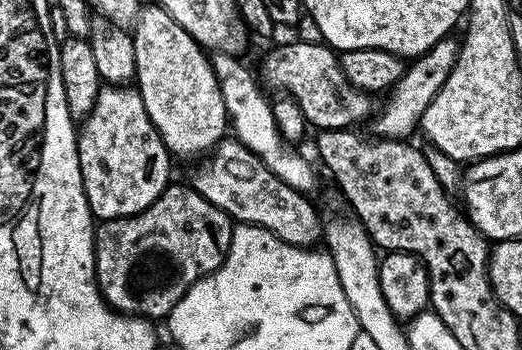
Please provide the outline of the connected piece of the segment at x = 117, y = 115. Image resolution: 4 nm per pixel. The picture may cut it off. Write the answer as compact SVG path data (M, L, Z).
M131 85L100 86L99 96L77 135L83 192L96 220L141 213L169 185L173 156L145 113L145 101Z

